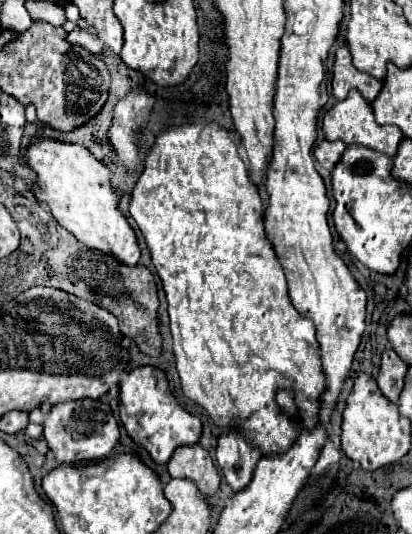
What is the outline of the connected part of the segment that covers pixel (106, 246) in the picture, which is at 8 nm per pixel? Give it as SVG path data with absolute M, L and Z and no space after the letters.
M33 137L25 149L25 163L29 163L37 175L37 187L33 187L37 203L47 207L61 227L75 235L83 245L113 255L125 265L139 263L141 249L137 235L117 207L119 197L113 193L109 183L111 171L97 161L87 147Z

